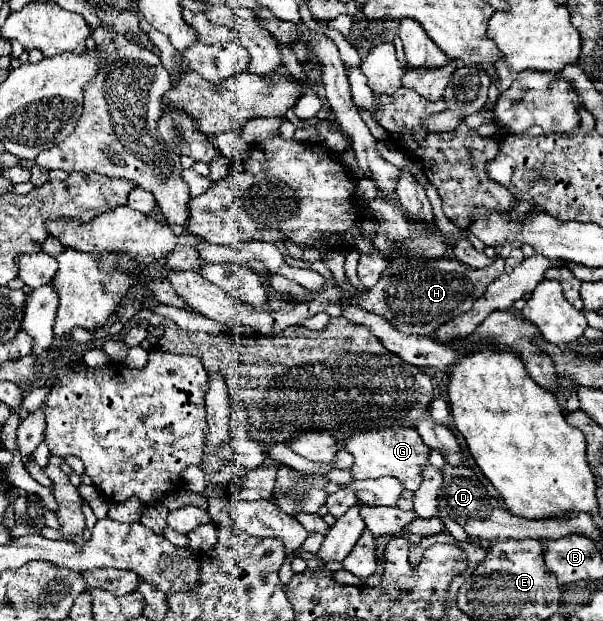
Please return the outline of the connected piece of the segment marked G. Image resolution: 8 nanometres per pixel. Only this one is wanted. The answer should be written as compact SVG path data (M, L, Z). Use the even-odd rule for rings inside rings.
M394 427L394 429L378 429L378 431L360 431L346 435L344 449L348 449L356 463L350 469L354 479L378 479L384 475L396 477L404 483L406 489L416 491L422 483L422 471L426 465L430 465L430 449L424 445L420 435L412 427Z

